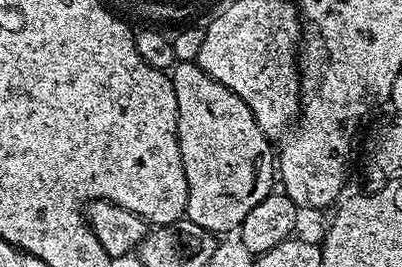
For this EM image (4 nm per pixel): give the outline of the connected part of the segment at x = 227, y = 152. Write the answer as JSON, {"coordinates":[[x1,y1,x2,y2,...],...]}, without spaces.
{"coordinates":[[197,61,178,62,173,67,174,91,176,92,176,108,178,109,178,143,180,156,184,164,184,176,188,180,188,200,185,217,211,233,222,236,225,230,237,231,244,216,264,200,276,186,276,150,271,139,260,132,260,124,256,124,256,116,224,84,212,80,208,72,198,67]]}

